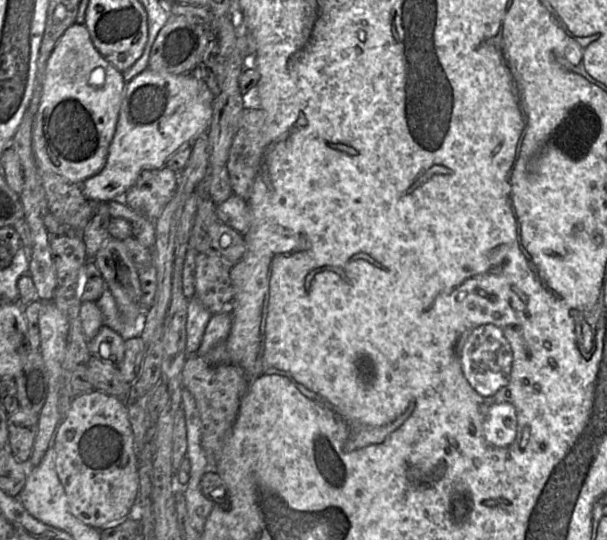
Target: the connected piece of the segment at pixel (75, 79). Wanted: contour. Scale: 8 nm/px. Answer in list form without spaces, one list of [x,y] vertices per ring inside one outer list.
[[[85,24],[67,28],[47,60],[34,119],[32,146],[38,167],[79,185],[98,174],[107,161],[126,85],[122,72],[97,51]]]

